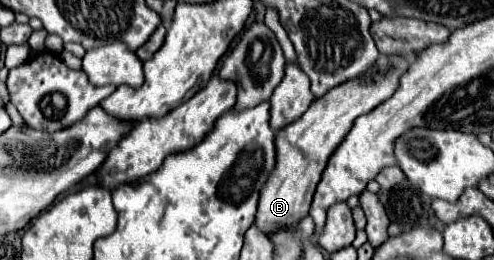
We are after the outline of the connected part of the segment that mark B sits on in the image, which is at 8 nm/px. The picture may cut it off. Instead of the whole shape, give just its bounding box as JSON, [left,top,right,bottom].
[255,56,409,236]

